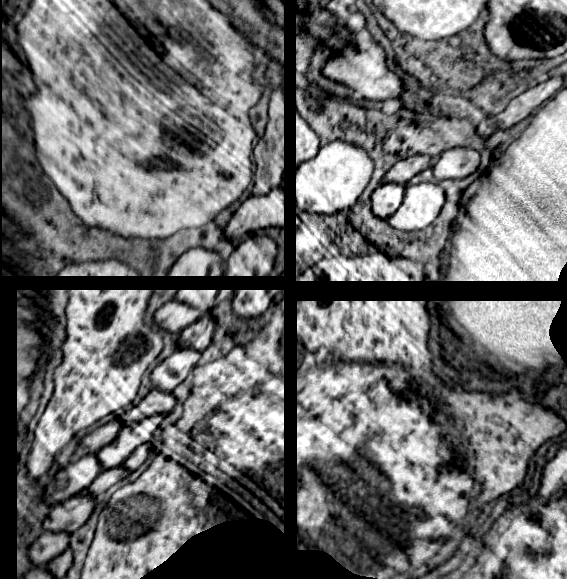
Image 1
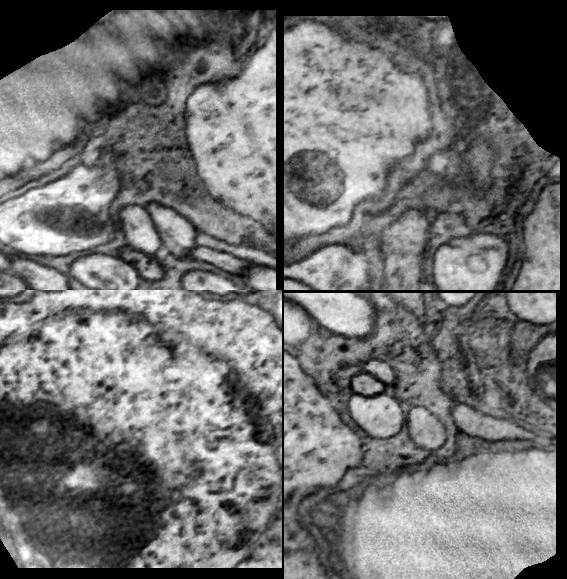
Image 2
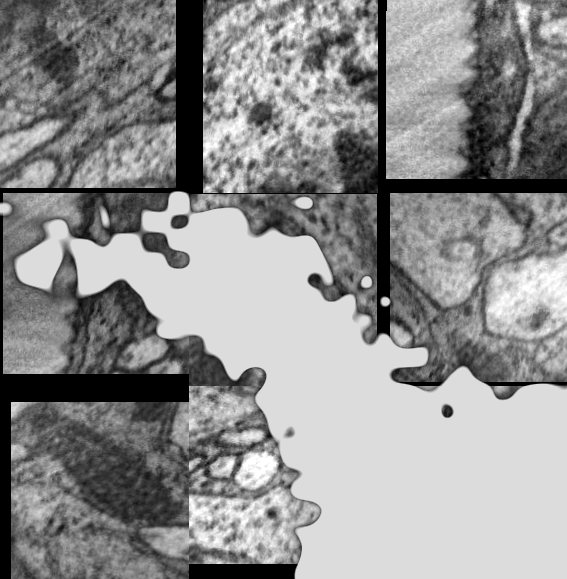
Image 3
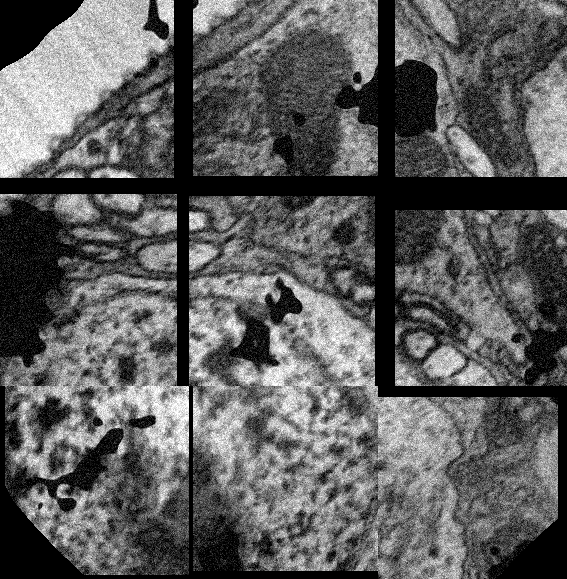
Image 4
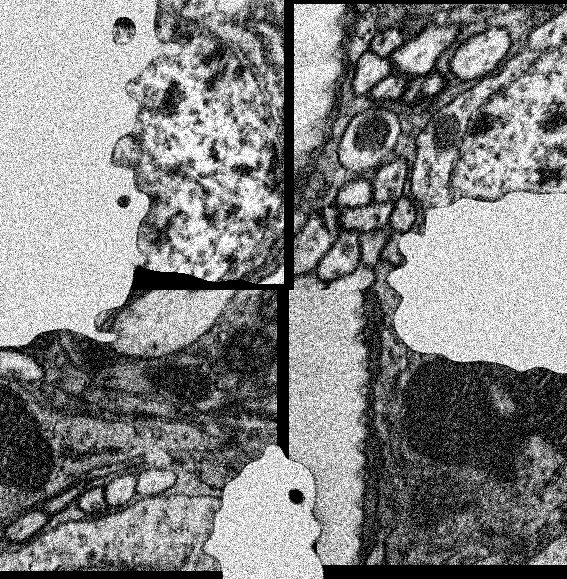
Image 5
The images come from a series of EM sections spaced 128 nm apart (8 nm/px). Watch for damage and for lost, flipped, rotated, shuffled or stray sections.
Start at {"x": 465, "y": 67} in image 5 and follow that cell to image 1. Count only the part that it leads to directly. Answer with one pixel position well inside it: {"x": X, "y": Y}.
{"x": 245, "y": 270}

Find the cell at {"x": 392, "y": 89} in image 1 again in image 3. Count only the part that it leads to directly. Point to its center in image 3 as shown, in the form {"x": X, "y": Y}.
{"x": 176, "y": 541}

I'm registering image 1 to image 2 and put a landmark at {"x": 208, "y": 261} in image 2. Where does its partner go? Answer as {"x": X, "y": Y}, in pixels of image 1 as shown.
{"x": 208, "y": 261}

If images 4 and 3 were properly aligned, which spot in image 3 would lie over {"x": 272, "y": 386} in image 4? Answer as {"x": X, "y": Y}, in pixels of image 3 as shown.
{"x": 359, "y": 49}

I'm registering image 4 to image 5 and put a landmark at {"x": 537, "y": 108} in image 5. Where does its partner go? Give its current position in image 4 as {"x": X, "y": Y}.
{"x": 145, "y": 323}

